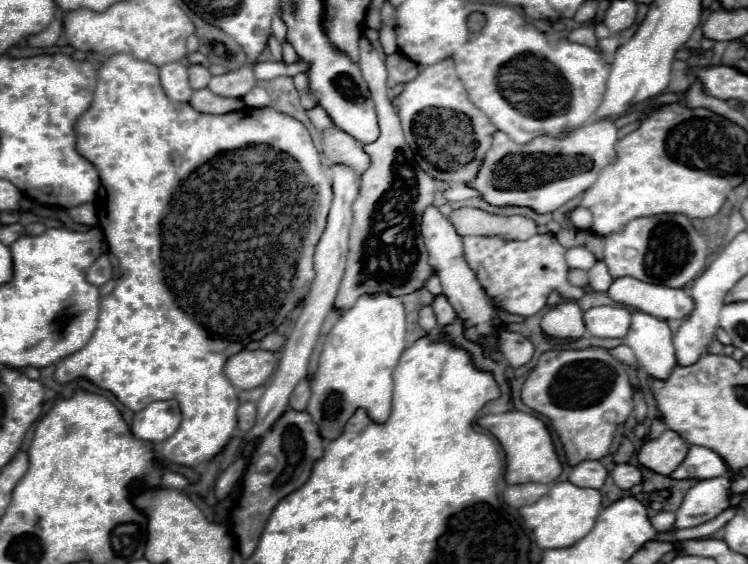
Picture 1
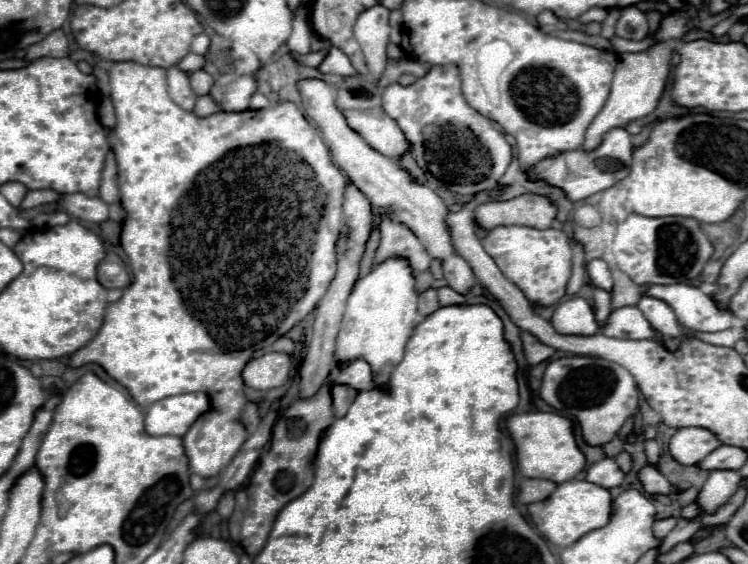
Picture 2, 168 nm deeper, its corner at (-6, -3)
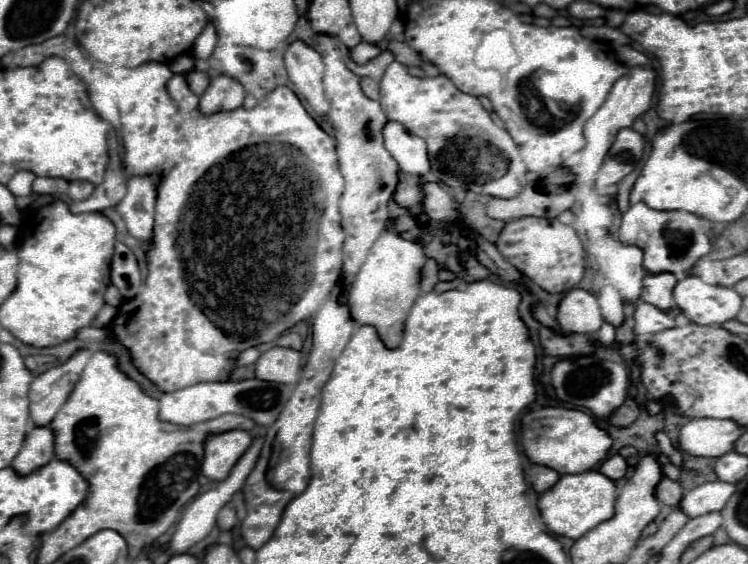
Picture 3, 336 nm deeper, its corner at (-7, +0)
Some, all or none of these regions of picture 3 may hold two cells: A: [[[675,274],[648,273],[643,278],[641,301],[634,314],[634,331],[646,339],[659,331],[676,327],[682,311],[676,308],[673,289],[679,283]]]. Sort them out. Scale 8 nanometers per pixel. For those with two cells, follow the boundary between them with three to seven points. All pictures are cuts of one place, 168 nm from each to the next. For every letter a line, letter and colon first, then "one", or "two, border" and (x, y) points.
A: two, border (641, 301), (644, 300), (652, 303), (661, 309), (675, 307)

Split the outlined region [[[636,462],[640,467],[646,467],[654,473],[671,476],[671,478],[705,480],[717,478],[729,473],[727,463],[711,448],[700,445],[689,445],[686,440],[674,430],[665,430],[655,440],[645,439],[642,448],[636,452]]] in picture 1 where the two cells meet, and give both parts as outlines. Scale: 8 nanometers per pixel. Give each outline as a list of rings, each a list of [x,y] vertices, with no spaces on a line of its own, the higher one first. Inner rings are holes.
[[[665,430],[655,440],[645,439],[636,462],[654,473],[670,476],[688,455],[691,445],[674,430]]]
[[[691,445],[683,462],[670,474],[671,478],[705,480],[729,473],[727,463],[716,451],[705,446]]]

